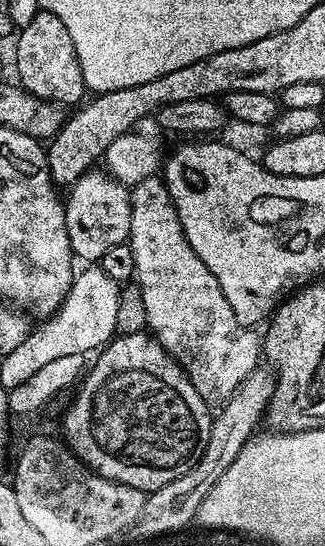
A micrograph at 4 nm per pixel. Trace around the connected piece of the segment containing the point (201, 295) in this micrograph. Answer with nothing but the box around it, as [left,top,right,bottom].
[128,175,259,403]

